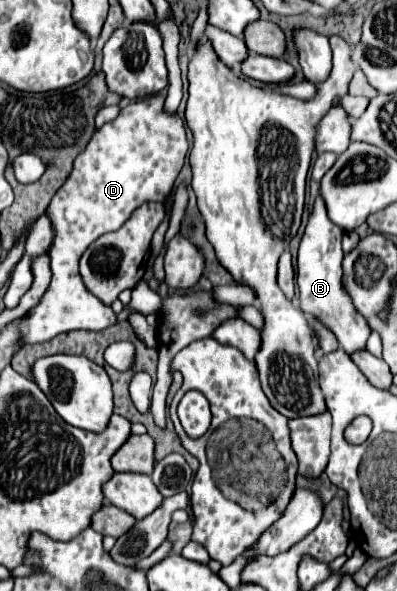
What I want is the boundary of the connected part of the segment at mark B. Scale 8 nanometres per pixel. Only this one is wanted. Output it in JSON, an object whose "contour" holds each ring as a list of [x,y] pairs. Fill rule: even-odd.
{"contour":[[[321,198],[315,200],[313,214],[307,222],[305,234],[301,238],[299,246],[299,256],[297,256],[297,286],[299,286],[299,300],[301,300],[301,310],[317,320],[321,320],[337,338],[339,346],[351,354],[359,348],[365,348],[365,342],[369,338],[369,324],[365,318],[355,310],[353,302],[349,300],[349,294],[345,292],[341,284],[343,268],[343,250],[341,250],[341,236],[343,230],[337,228],[329,218],[327,218],[327,208]]]}

